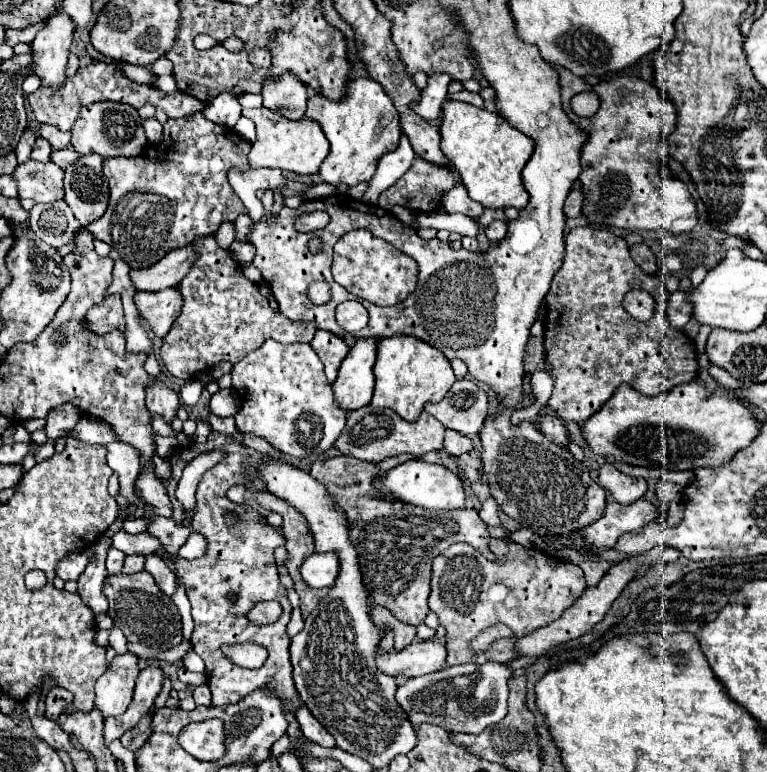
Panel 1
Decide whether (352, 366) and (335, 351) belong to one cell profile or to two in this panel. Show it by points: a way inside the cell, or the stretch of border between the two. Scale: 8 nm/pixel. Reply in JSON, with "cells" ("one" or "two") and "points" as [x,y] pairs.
{"cells":"two","points":[[332,383],[336,381],[338,370],[340,369],[340,366],[342,365],[344,358],[346,358],[346,356],[348,355],[350,348]]}

